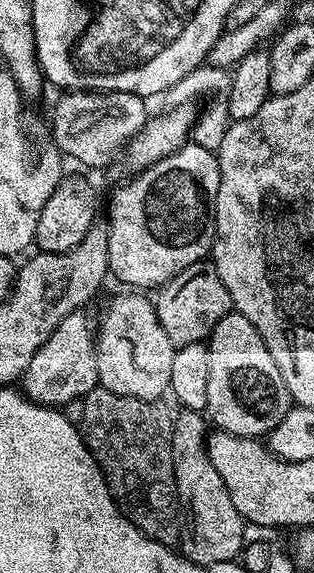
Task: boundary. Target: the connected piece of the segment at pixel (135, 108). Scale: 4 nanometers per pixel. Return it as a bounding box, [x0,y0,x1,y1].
[50,90,150,167]

